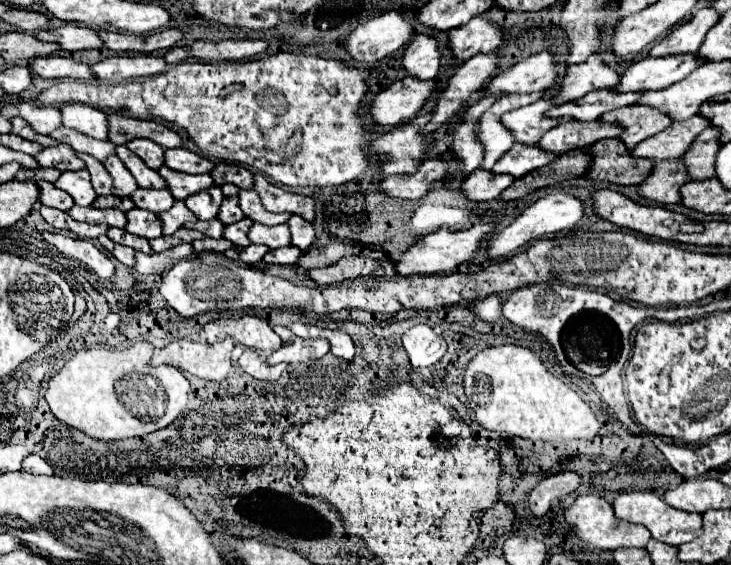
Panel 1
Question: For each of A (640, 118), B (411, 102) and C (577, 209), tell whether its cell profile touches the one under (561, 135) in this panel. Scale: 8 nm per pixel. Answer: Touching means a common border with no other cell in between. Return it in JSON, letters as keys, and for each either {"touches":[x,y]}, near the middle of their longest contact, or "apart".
{"A":{"touches":[613,122]},"B":"apart","C":"apart"}

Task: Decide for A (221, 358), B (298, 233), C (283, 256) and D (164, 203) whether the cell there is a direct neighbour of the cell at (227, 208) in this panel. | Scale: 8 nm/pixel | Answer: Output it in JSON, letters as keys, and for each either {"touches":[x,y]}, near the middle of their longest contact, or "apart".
{"A":"apart","B":"apart","C":"apart","D":"apart"}

